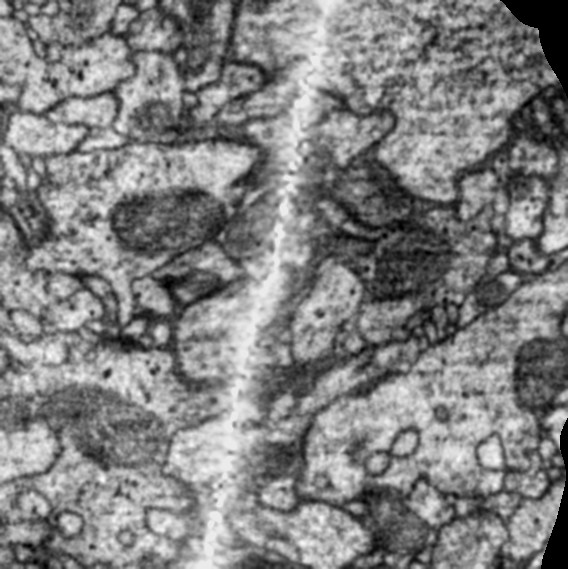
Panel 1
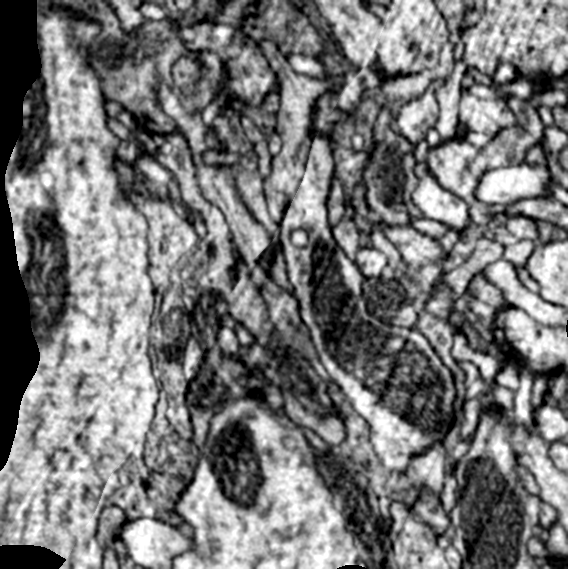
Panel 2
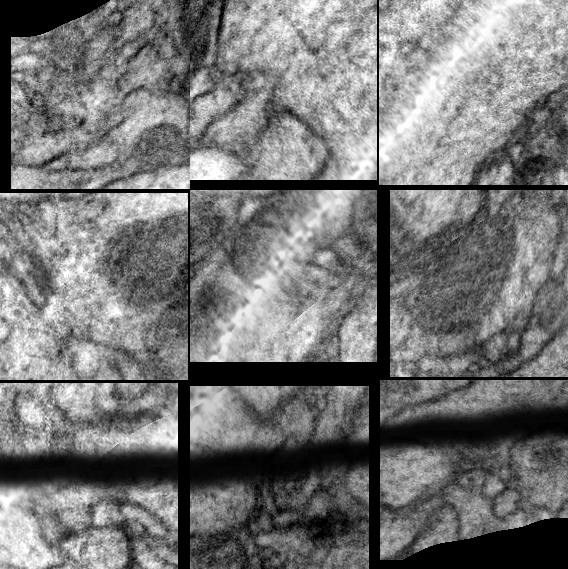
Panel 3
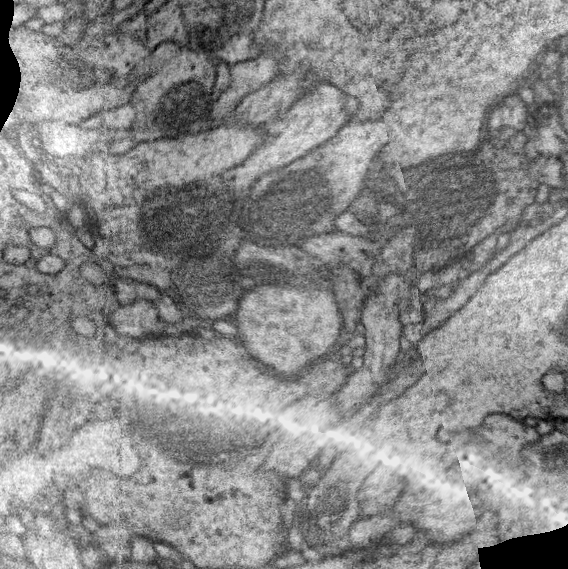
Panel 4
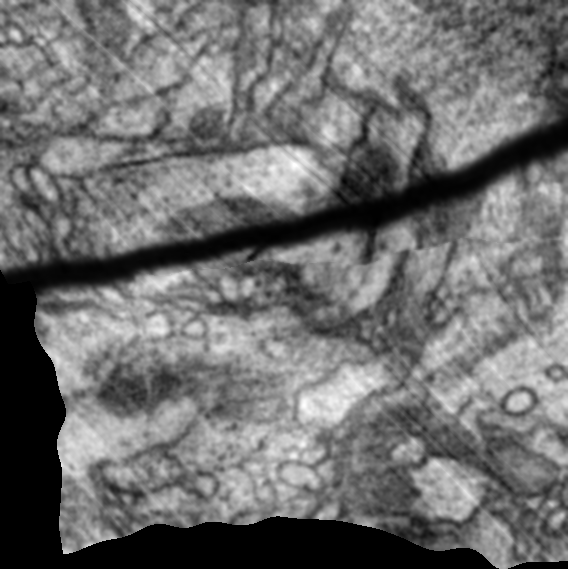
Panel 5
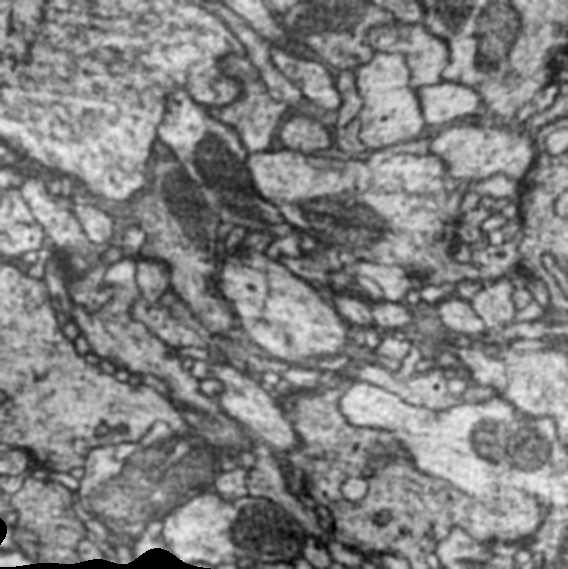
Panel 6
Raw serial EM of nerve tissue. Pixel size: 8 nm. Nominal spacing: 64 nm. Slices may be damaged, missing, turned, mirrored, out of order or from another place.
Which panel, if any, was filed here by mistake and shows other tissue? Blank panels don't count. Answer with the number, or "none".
2

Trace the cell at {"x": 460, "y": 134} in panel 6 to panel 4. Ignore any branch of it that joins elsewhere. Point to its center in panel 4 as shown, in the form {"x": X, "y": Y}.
{"x": 57, "y": 139}

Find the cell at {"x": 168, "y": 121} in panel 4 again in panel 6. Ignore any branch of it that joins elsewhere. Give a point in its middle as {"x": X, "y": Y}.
{"x": 388, "y": 119}

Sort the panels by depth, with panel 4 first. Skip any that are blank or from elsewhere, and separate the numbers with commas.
4, 3, 1, 5, 6

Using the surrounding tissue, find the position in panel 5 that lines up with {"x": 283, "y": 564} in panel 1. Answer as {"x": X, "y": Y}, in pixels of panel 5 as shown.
{"x": 421, "y": 520}

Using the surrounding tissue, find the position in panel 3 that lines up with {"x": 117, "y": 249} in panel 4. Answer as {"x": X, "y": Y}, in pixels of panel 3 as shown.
{"x": 75, "y": 305}

